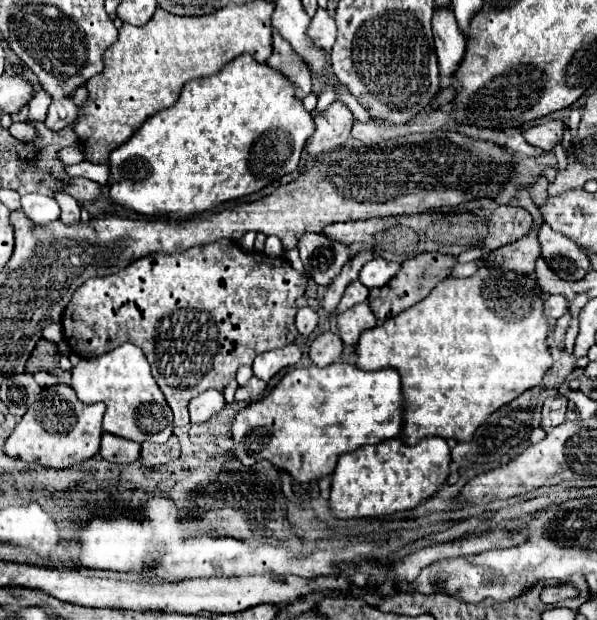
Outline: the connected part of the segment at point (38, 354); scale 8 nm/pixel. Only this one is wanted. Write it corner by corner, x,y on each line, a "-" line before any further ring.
41,338
33,350
33,354
29,356
29,362
27,362
27,372
39,372
39,370
55,370
59,366
59,360
57,360
57,344
55,342
49,342
45,338

